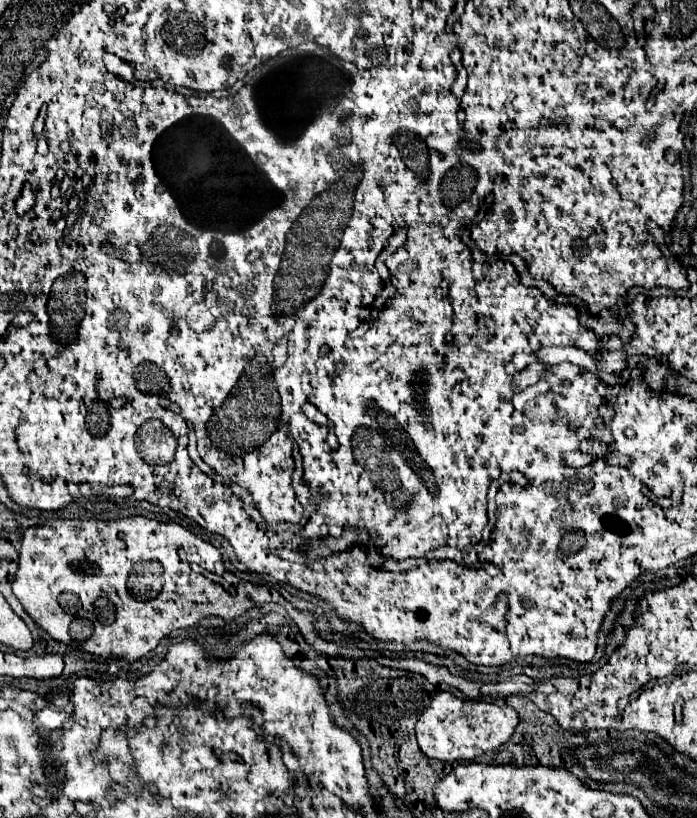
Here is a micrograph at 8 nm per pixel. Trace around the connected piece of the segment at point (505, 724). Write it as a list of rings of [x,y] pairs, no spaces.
[[[436,693],[432,703],[416,721],[416,739],[420,751],[436,761],[472,761],[486,751],[506,743],[518,725],[518,713],[510,707],[498,707],[484,701],[462,701],[452,693]]]

